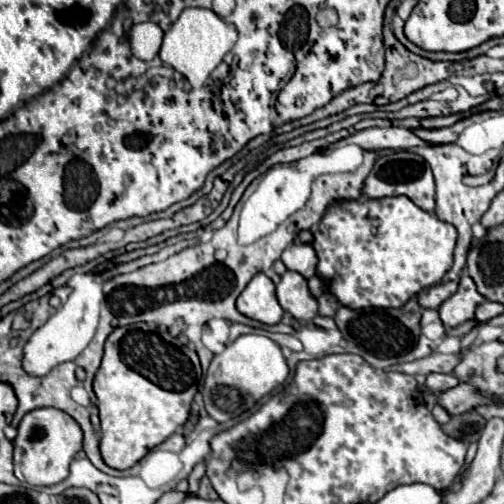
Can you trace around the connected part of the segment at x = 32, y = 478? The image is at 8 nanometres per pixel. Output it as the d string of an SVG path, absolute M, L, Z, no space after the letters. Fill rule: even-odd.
M54 407L34 409L24 415L14 439L14 465L28 485L56 485L68 477L68 465L82 449L82 429L64 411Z

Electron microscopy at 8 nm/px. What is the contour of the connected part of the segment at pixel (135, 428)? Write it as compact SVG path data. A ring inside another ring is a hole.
M146 323L116 327L106 339L102 365L94 377L100 409L100 455L112 469L130 469L150 449L164 443L186 423L198 391L202 369L192 347L178 343L168 331L146 331Z

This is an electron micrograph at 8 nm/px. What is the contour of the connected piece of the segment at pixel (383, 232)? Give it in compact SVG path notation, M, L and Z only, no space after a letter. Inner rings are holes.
M408 197L356 199L332 205L314 231L314 251L318 255L318 275L330 281L330 293L350 309L402 307L420 289L438 283L452 267L456 229L440 221L434 213L416 207Z

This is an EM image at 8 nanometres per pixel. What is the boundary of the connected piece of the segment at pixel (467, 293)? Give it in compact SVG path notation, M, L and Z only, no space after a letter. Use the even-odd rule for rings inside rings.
M462 275L458 291L440 305L440 309L438 309L440 319L442 319L444 325L456 327L464 321L474 319L474 311L482 301L484 301L484 297L476 291L476 285L474 285L472 277Z

